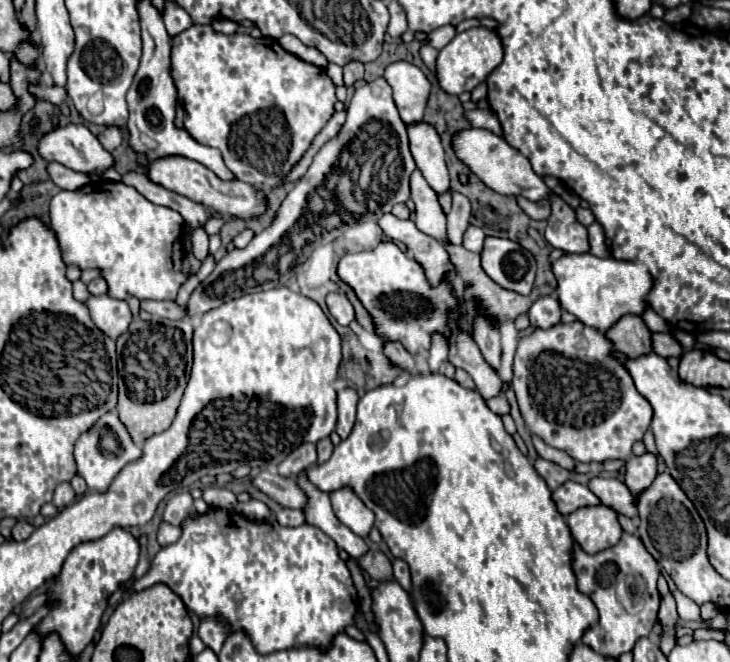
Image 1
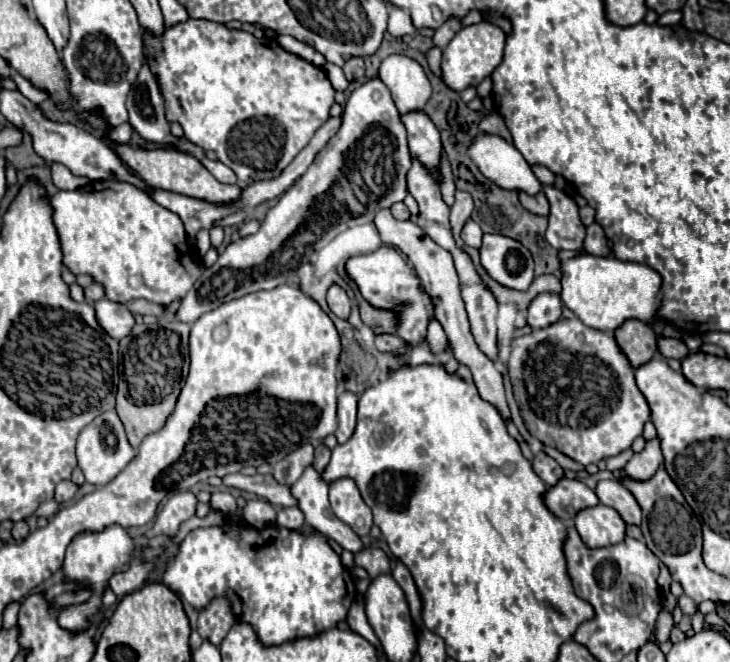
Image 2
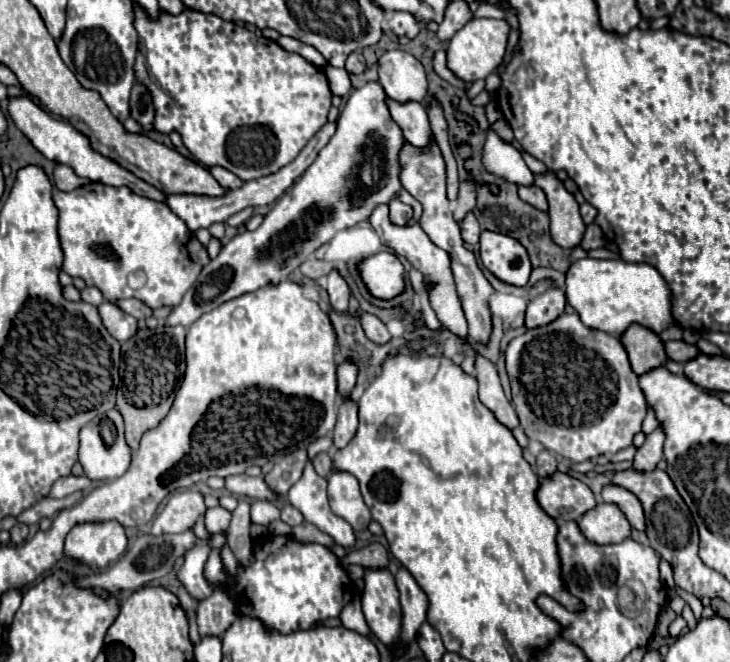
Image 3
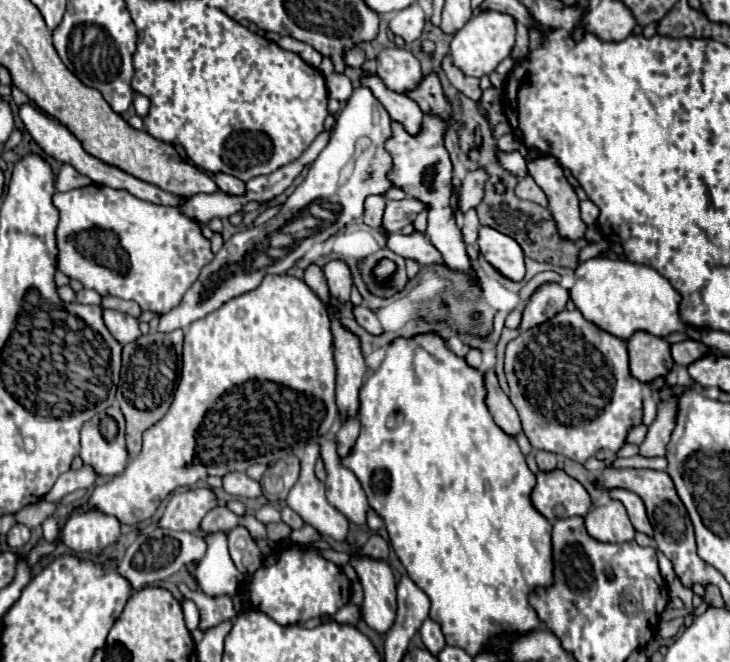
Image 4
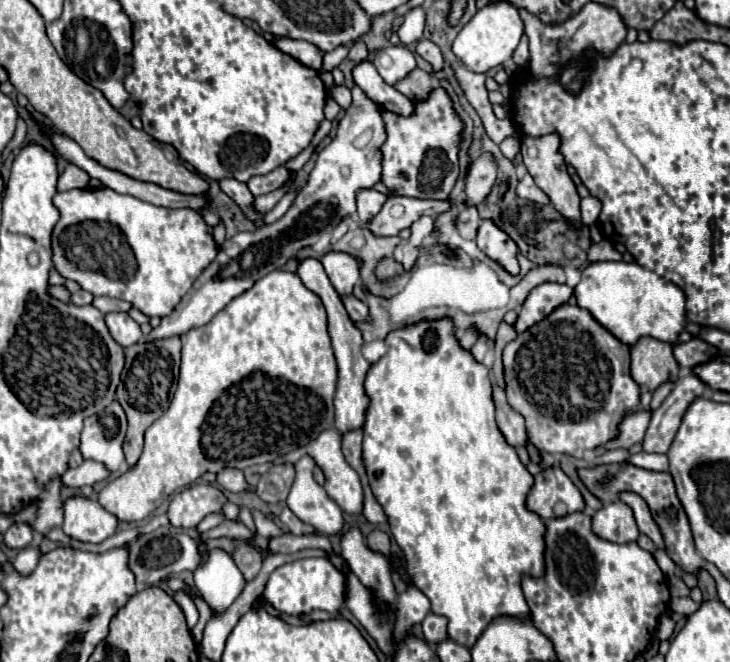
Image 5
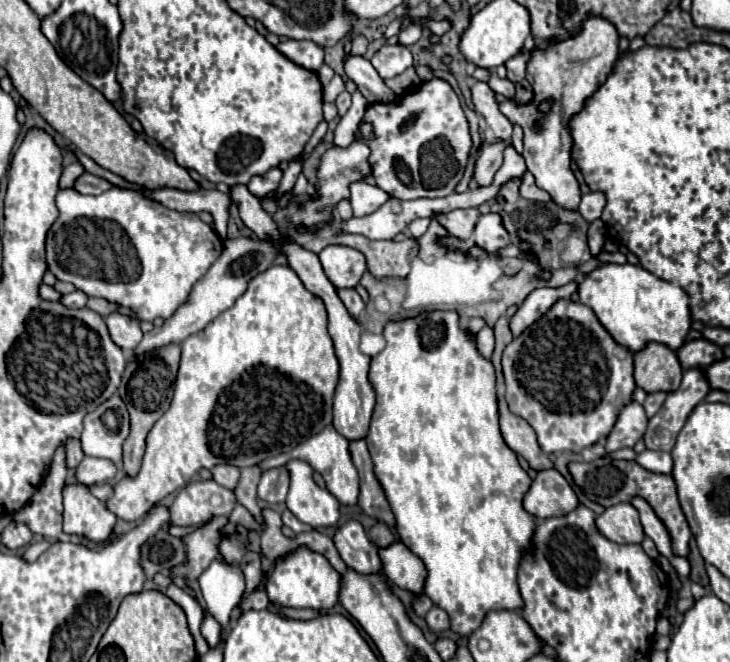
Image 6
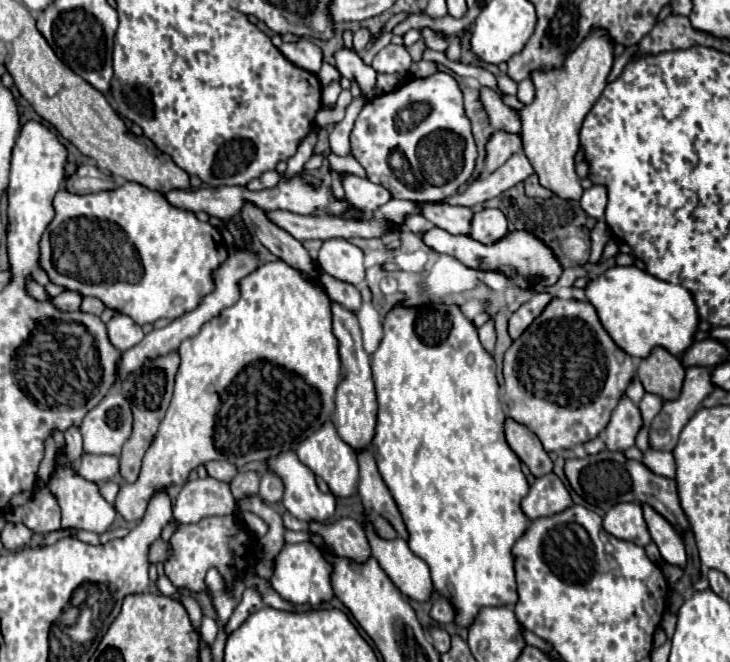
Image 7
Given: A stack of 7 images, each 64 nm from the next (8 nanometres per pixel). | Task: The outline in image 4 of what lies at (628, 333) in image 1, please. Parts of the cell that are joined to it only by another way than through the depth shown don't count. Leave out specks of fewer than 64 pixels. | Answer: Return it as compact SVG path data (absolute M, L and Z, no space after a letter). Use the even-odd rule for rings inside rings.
M636 332L626 344L630 354L630 372L642 384L652 384L656 378L668 376L674 368L670 344L664 338Z

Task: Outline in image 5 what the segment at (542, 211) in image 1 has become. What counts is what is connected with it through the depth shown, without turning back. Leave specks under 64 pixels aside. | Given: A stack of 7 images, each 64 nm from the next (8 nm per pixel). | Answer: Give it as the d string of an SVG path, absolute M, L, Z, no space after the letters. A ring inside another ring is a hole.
M526 174L526 176L520 180L520 184L518 184L518 188L516 188L516 194L518 194L520 198L526 198L526 200L532 200L532 202L538 202L538 204L548 204L548 202L550 202L548 196L534 184L534 180L532 180L530 174Z

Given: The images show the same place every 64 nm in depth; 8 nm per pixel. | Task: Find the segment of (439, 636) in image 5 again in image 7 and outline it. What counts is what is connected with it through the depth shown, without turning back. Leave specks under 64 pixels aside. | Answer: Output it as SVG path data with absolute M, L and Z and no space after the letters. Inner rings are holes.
M432 596L432 612L430 612L432 620L438 624L446 624L454 620L454 612L452 612L452 604L448 604L448 600L440 600L440 596Z

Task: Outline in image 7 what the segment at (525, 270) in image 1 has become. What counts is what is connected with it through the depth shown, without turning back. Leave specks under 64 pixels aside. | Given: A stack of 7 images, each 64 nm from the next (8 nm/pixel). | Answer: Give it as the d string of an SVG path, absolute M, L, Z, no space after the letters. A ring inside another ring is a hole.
M482 208L482 210L474 212L472 228L470 228L470 236L474 240L492 244L492 242L500 240L506 232L508 232L506 216L498 208Z

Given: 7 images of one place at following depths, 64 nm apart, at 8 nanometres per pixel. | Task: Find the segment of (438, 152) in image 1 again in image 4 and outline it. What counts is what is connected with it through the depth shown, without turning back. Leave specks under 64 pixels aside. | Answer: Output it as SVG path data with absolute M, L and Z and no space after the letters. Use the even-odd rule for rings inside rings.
M362 70L360 82L362 82L362 86L372 88L372 94L388 110L390 118L400 122L400 124L404 124L406 132L416 134L420 130L422 110L418 108L418 104L414 100L410 100L408 96L400 96L398 92L388 92L388 88L384 88L384 84L380 84L380 76L370 74L366 70Z

